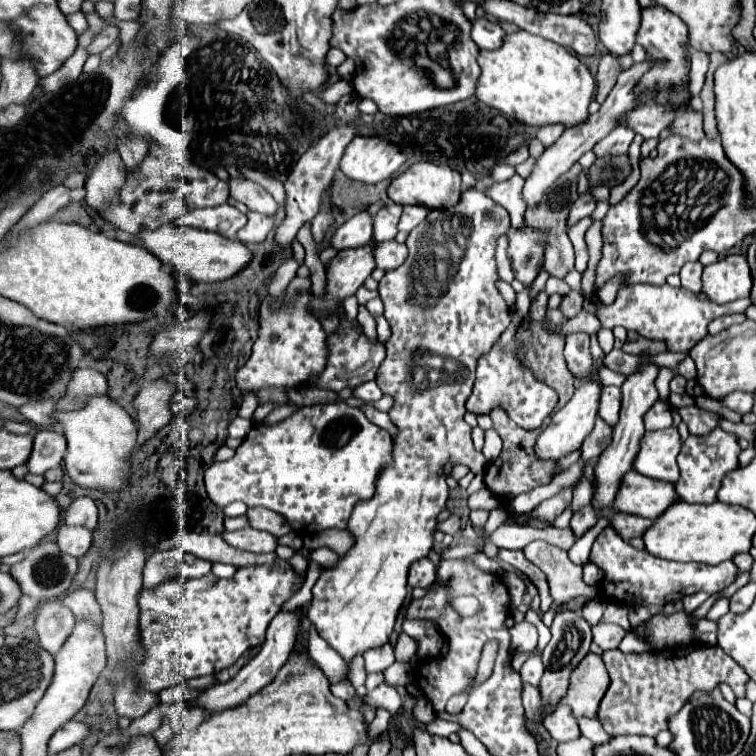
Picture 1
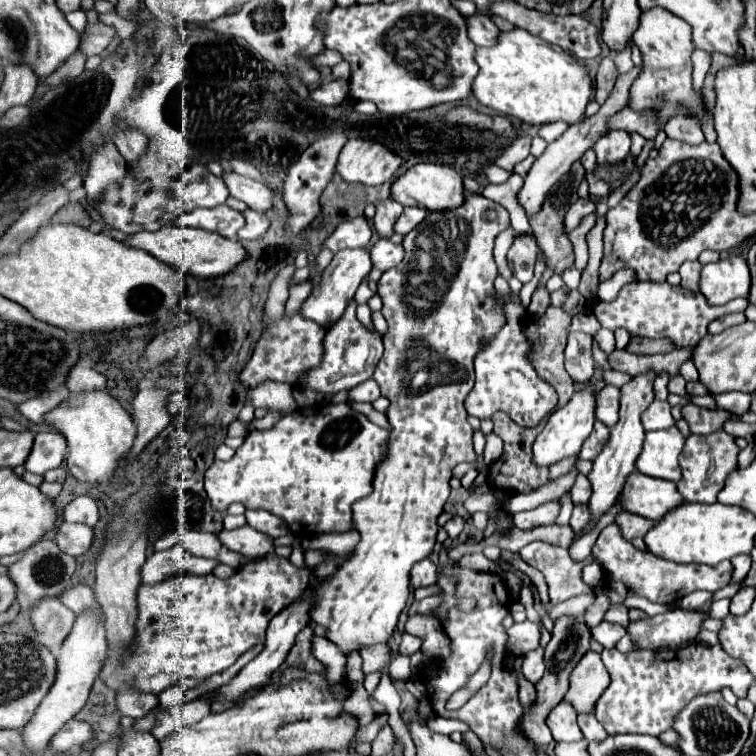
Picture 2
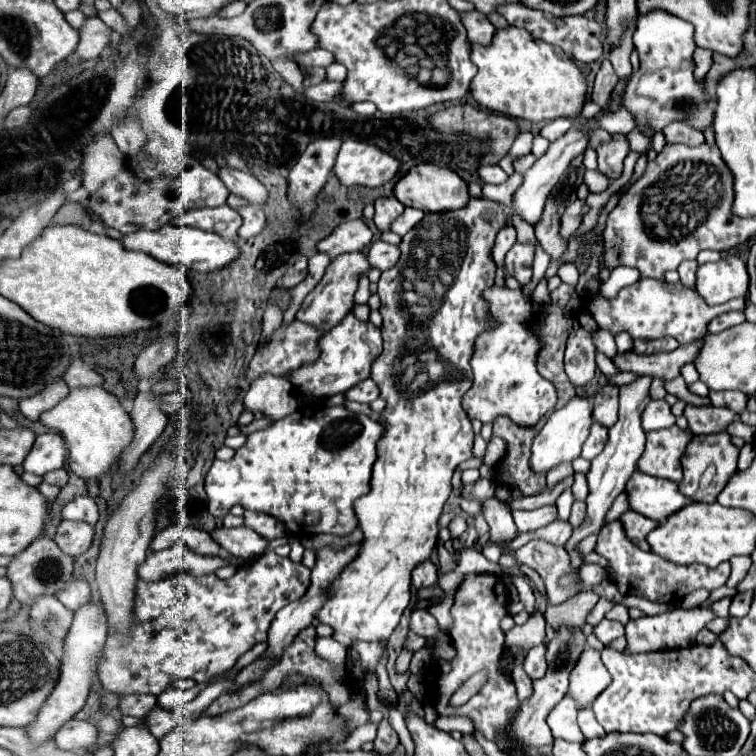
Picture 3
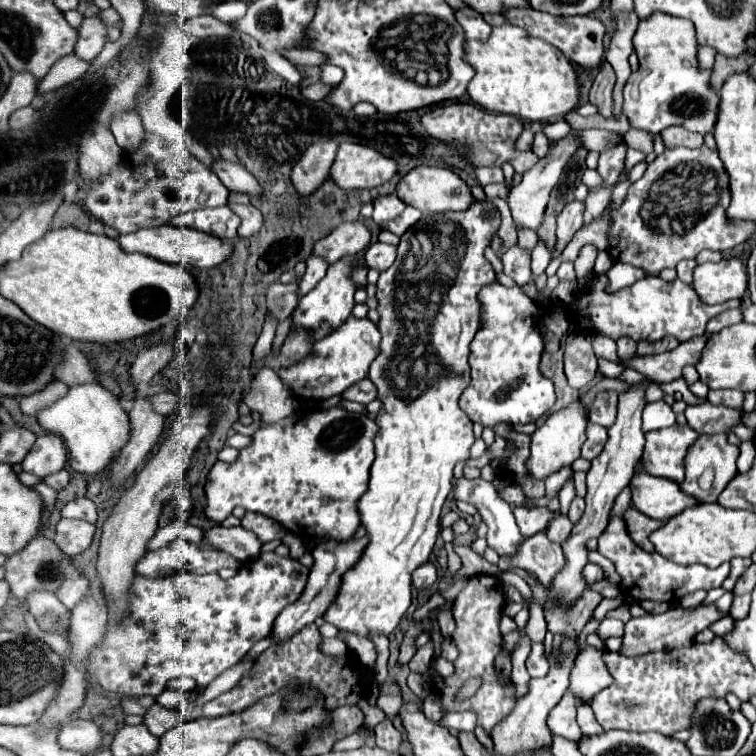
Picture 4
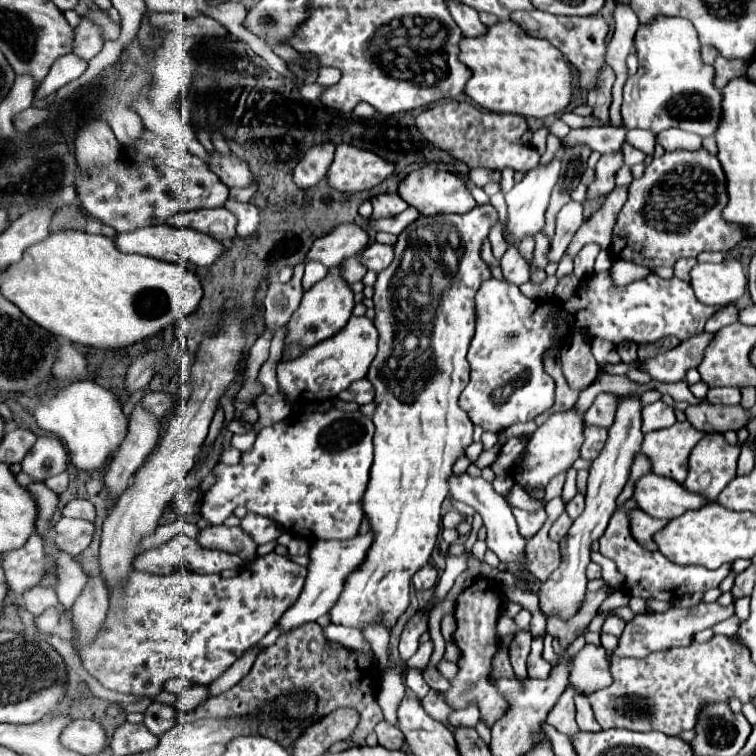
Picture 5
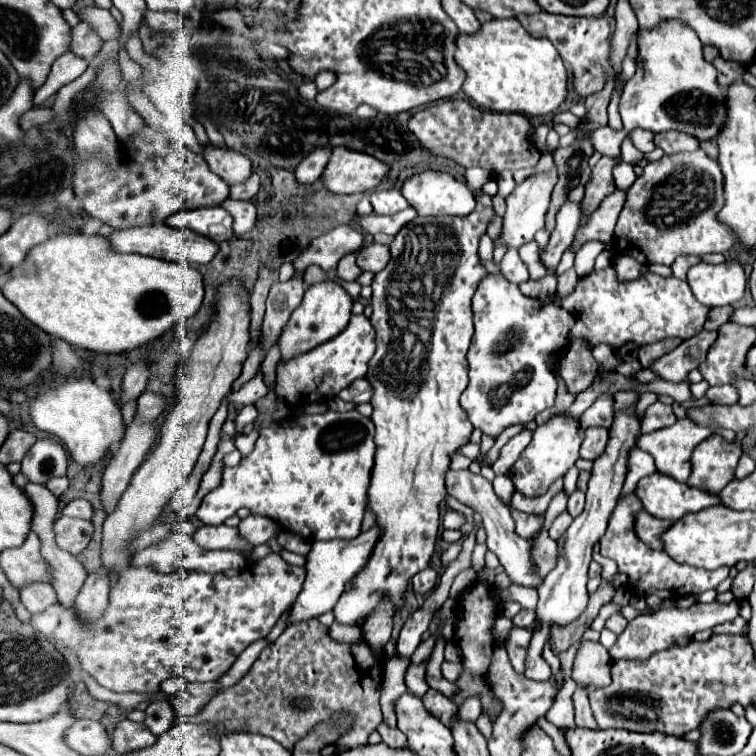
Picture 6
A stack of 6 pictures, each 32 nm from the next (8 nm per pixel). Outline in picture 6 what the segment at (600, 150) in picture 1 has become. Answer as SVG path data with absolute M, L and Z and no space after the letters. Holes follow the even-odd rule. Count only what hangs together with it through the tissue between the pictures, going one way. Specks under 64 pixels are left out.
M602 156L600 162L594 166L592 170L592 180L586 184L586 192L584 192L584 200L582 200L582 222L586 222L590 218L590 214L600 206L600 202L614 192L614 176L612 170L614 166L620 164L620 158L610 158L610 156Z

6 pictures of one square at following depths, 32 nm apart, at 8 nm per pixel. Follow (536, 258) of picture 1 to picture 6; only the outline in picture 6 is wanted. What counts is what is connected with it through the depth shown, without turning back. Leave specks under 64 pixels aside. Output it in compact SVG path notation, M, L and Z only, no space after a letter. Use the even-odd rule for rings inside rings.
M510 248L502 262L500 262L500 270L502 270L502 276L506 280L512 280L514 284L522 284L528 280L528 268L526 264L522 262L522 258L518 256L518 250L516 248Z

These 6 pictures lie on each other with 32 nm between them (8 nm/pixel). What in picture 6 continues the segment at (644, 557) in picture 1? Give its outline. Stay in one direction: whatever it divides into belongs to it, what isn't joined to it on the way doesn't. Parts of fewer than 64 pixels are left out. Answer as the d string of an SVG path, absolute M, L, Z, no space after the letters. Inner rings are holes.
M630 494L622 498L608 522L606 534L600 538L600 554L606 558L612 558L618 564L618 570L628 576L628 586L634 592L634 596L650 596L656 594L662 600L678 600L686 594L700 594L710 588L716 588L730 572L728 566L718 568L718 570L704 570L704 568L692 568L688 564L678 564L674 562L668 554L664 552L654 552L650 550L644 542L638 540L634 534L634 514L642 510L640 500L636 494Z

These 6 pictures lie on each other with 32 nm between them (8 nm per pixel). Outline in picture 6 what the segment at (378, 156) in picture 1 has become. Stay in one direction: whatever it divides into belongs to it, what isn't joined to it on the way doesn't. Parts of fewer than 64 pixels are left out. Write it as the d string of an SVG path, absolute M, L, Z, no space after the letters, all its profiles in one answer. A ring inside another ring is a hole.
M334 148L332 158L324 170L324 186L334 194L362 194L376 188L390 166L366 152L356 152L352 148Z

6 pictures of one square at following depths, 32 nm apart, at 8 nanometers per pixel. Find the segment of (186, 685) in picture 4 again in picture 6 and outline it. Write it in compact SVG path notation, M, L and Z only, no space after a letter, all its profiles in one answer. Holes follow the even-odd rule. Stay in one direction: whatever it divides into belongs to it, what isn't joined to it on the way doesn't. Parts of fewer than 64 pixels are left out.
M178 676L178 678L168 678L168 680L164 680L160 690L166 692L166 694L176 694L176 692L180 692L182 686L186 686L186 680Z

